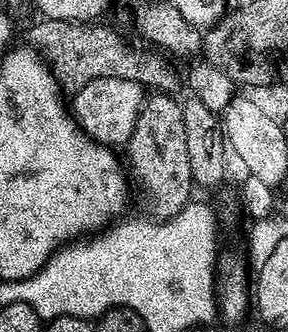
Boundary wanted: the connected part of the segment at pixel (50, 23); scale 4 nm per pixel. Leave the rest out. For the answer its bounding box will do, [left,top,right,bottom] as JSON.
[25,19,181,95]

